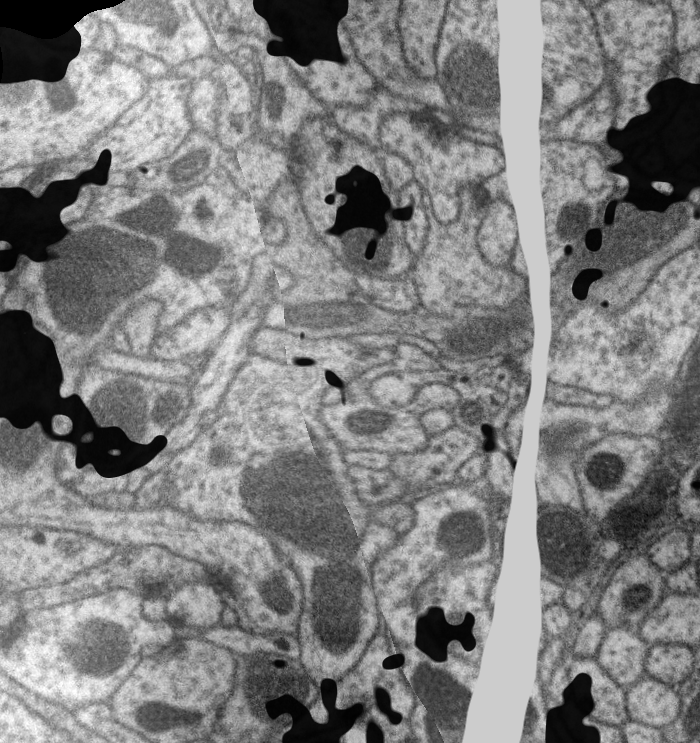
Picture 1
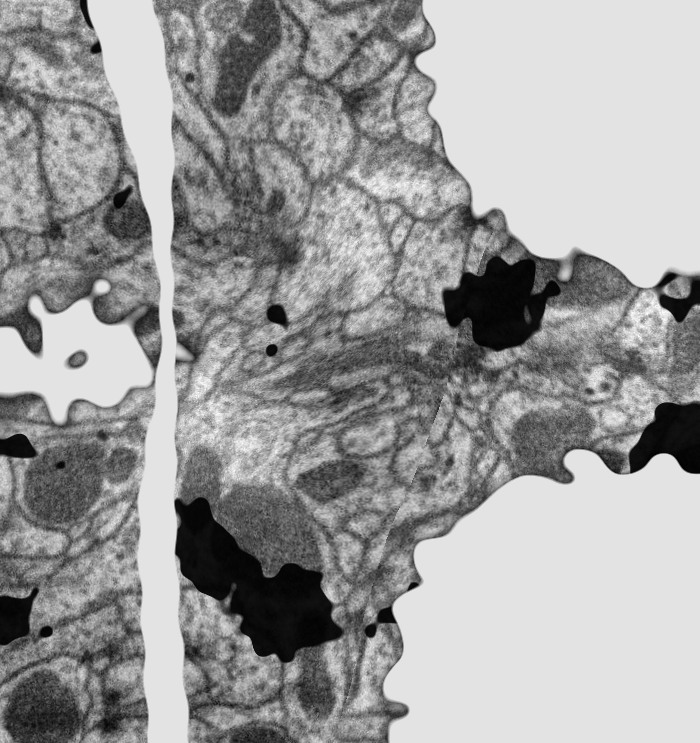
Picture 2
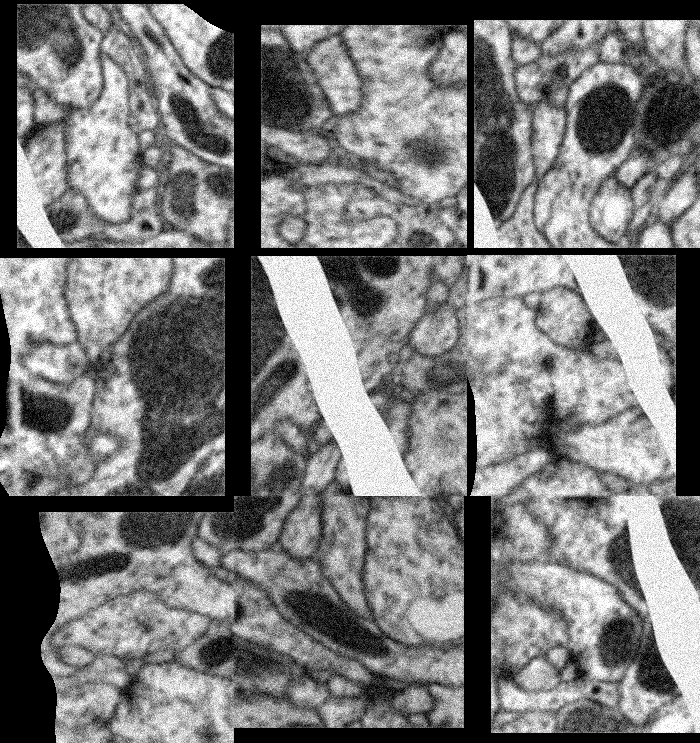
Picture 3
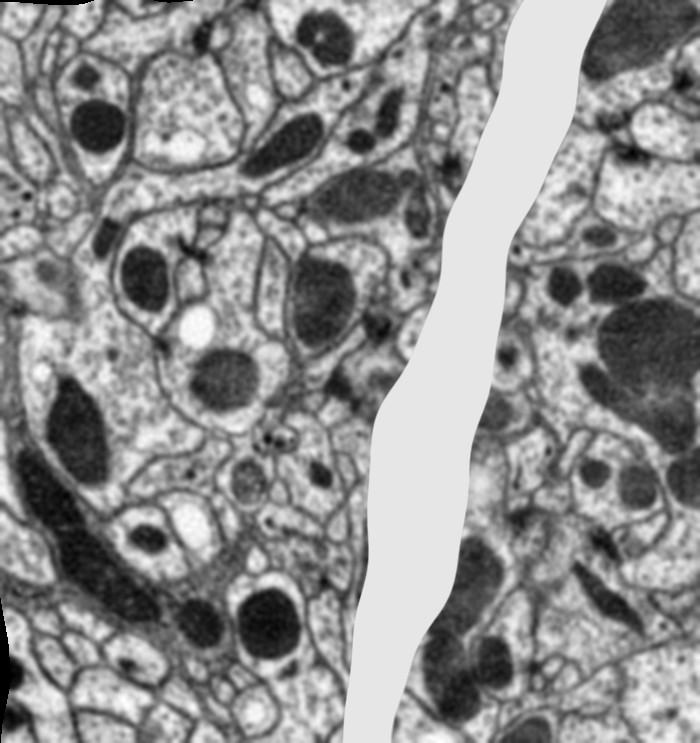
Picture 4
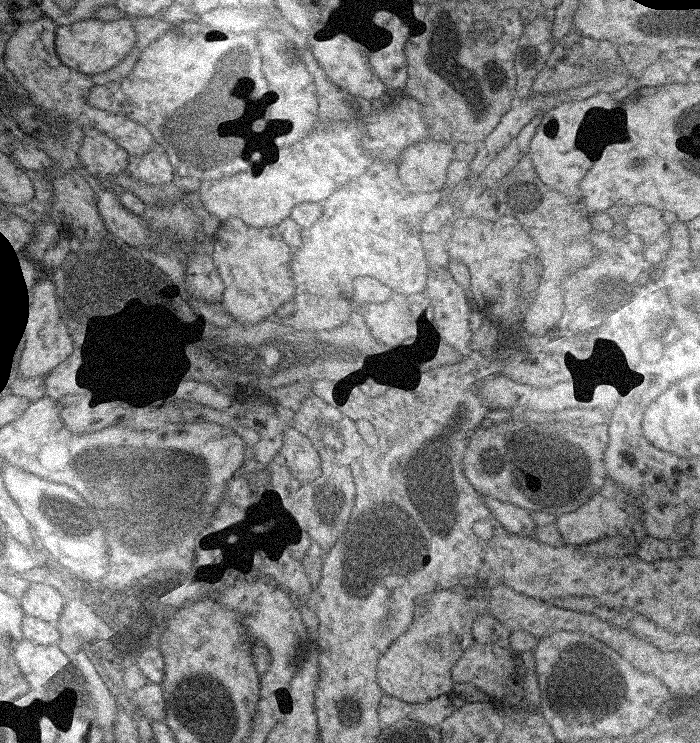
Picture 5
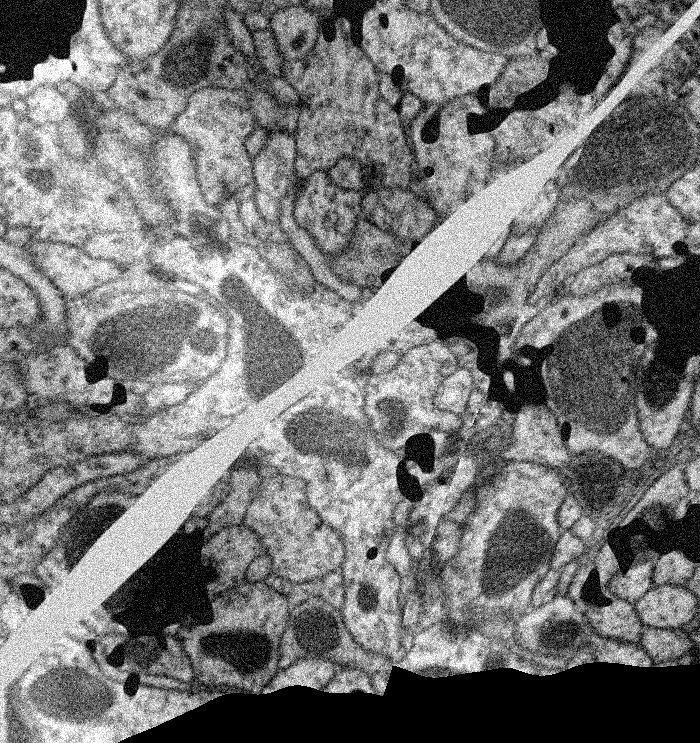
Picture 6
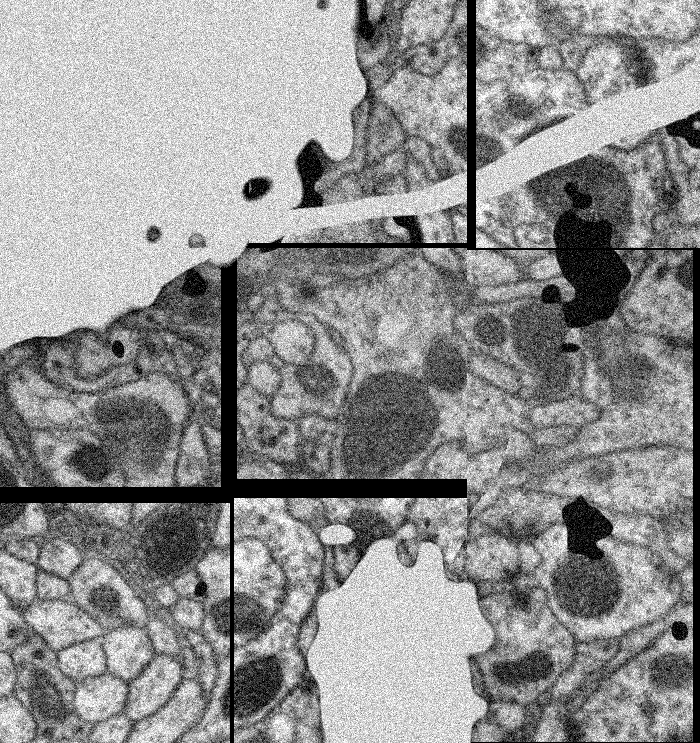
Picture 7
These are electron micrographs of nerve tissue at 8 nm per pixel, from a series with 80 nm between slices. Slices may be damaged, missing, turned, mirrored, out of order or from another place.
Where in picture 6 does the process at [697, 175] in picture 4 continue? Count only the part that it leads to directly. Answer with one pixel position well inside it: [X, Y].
[139, 6]

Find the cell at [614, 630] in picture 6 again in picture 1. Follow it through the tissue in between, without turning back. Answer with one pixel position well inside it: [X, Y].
[601, 695]

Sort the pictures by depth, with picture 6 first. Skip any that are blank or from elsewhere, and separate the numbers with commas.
6, 5, 2, 7, 1, 3, 4

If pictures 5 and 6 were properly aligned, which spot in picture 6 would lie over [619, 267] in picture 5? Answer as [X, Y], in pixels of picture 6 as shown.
[71, 163]

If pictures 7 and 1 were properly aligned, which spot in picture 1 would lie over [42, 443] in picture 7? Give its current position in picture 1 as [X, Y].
[658, 447]

